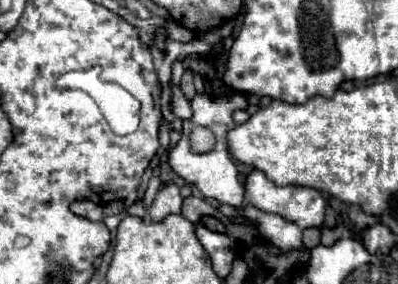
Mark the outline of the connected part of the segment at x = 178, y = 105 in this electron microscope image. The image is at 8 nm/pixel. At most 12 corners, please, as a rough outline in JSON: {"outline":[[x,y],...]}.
{"outline":[[173,87],[173,113],[189,119],[191,103],[179,87]]}

